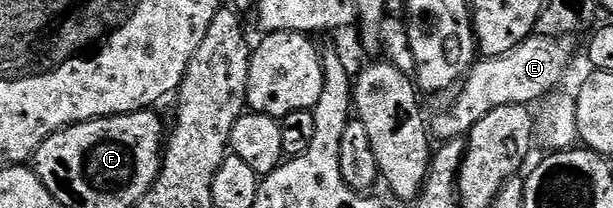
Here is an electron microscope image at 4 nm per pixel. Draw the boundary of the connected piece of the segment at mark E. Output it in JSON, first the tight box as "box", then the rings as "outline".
{"box":[430,34,571,141],"outline":[[[536,34],[501,57],[480,58],[462,80],[455,104],[448,111],[441,112],[435,120],[430,120],[430,134],[439,141],[458,139],[466,136],[486,114],[495,109],[534,105],[542,95],[550,96],[550,91],[562,81],[571,63],[571,42],[567,37]]]}

